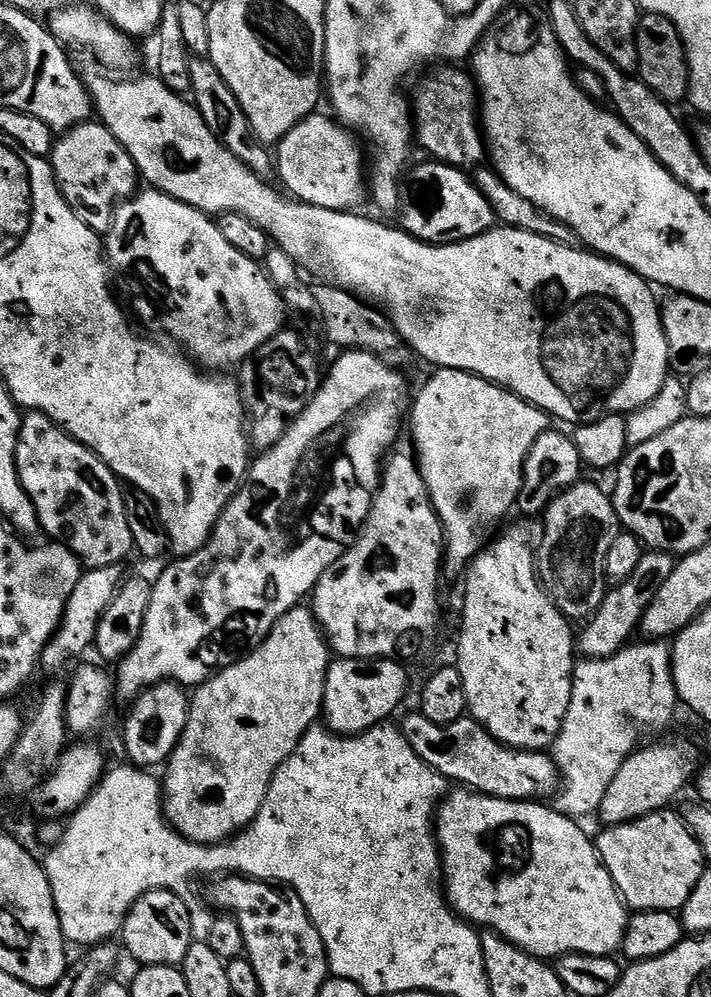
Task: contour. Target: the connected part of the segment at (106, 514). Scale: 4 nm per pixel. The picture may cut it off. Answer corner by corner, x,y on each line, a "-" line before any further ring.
28,412
21,419
16,465
22,486
34,502
35,519
40,519
48,535
45,537
64,544
85,569
120,564
128,555
133,555
130,526
126,522
126,506
122,502
124,488
121,481
86,445
78,443
51,418
40,412

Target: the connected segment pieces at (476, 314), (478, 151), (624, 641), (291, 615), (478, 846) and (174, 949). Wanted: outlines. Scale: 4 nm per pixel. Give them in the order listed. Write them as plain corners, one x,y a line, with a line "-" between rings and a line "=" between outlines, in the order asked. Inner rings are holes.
102,74
106,76
92,76
87,77
86,80
86,87
88,90
88,95
91,96
92,102
94,105
94,112
97,117
107,126
109,130
114,134
114,138
118,138
118,142
122,142
122,146
125,150
130,154
130,158
134,158
134,162
136,163
136,170
137,173
141,177
144,176
148,179
147,183
151,185
151,187
157,188
160,192
165,192
170,198
174,198
178,202
186,202
186,206
194,206
198,210
202,210
203,212
207,212
209,216
213,218
219,218
224,215
225,212
233,212
234,214
242,214
242,218
250,218
250,222
254,222
254,226
262,226
262,230
268,236
269,241
275,247
282,249
283,252
286,254
290,254
290,258
298,265
301,269
304,268
312,268
316,267
318,271
325,272
328,276
333,276
335,283
339,285
339,287
347,288
349,292
363,298
365,301
371,302
373,305
382,306
383,311
387,313
389,317
394,321
396,325
396,333
400,337
404,339
404,343
408,345
409,349
413,353
416,352
418,355
421,356
424,360
429,360
432,363
432,366
436,368
453,368
454,370
462,370
463,372
471,372
474,376
480,376
483,380
488,380
492,384
498,384
501,388
506,388
508,391
513,392
516,396
521,396
523,400
528,401
529,404
535,406
535,408
541,408
542,411
548,413
549,417
555,418
556,416
560,420
565,420
566,423
572,424
571,426
579,426
579,425
587,425
596,422
597,420
603,419
605,416
612,414
627,414
630,412
636,412
642,406
646,406
654,399
655,396
660,393
662,390
662,386
664,383
670,378
670,365
668,362
668,343
666,342
666,334
664,333
664,327
662,326
662,322
660,321
660,314
662,311
661,305
658,303
656,304
656,296
654,293
653,285
649,284
647,280
643,280
637,272
631,272
629,268
626,267
624,264
618,264
614,260
609,260
607,256
599,255
591,250
585,250
583,247
580,246
573,246
570,244
559,244
558,242
554,242
550,238
542,238
538,234
530,234
526,230
518,230
517,228
506,228
503,226
496,226
493,227
491,230
487,232
483,232
480,236
475,236
474,238
470,238
469,240
459,240
456,244
424,244
421,240
416,240
413,236
408,235
407,232
401,230
399,227
393,226
393,228
387,228
384,224
379,224
376,220
367,220
364,216
356,216
360,215
357,214
355,211
350,212
335,212
334,210
326,210
325,208
319,208
318,206
314,206
313,204
301,204
299,200
295,198
287,198
288,200
284,200
285,193
283,191
275,192
274,189
271,188
271,183
266,182
266,180
262,177
258,177
253,173
250,169
247,168
243,164
239,158
235,157
234,154
230,152
226,148
225,145
222,144
210,132
210,127
206,126
206,122
203,121
202,114
199,113
199,110
196,108
195,104
189,102
183,95
178,93
172,92
170,89
165,86
161,80
159,80
155,75
152,76
144,76
141,80
128,80
132,78
124,78
124,81
119,84
116,80
111,80
111,75
=
441,67
436,70
441,72
434,73
417,90
416,101
413,99
410,104
414,113
414,136
433,161
472,170
486,160
486,140
478,119
478,85
467,71
459,72
456,68
459,67
=
645,551
642,562
638,562
634,574
630,574
630,578
626,578
626,582
615,585
605,595
596,615
587,621
588,629
581,636
579,633
579,655
590,660
605,660
606,657
612,656
625,647
635,637
632,635
637,635
650,602
654,602
654,594
658,590
662,590
666,578
670,578
670,574
674,574
676,562
677,557
673,556
671,552
=
297,606
272,627
271,634
251,654
191,693
186,730
162,775
164,815
181,836
195,844
221,844
248,827
270,790
278,766
290,758
298,742
321,719
329,663
328,641
311,607
=
471,790
449,791
445,795
435,817
434,835
440,850
442,861
442,884
446,889
446,899
452,906
453,912
461,920
467,920
469,924
480,930
491,930
502,938
514,942
522,950
526,950
531,956
539,956
541,960
548,962
553,958
574,954
586,954
587,956
612,956
621,951
626,926
628,925
629,909
620,892
614,886
610,874
604,869
600,861
600,855
596,852
593,837
587,836
579,828
577,821
570,816
564,816
556,811
555,807
546,805
544,802
533,802
531,800
499,800
493,796
481,796
478,792
=
148,892
128,911
122,929
124,948
137,960
137,965
170,966
183,965
186,950
194,943
192,919
183,895
175,892

